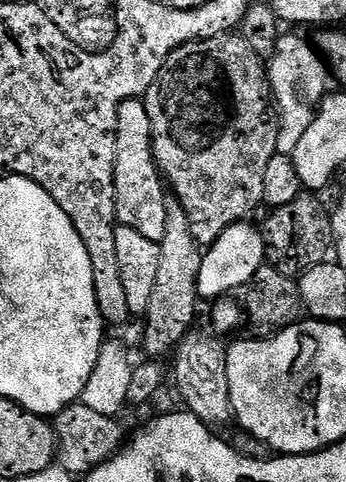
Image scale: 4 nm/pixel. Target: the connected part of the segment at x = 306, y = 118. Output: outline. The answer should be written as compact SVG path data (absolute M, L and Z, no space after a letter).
M282 33L276 41L275 52L268 59L269 84L272 88L274 105L278 111L279 138L276 141L278 155L289 156L299 144L300 138L313 122L315 105L325 97L329 81L329 69L320 53L297 34Z

